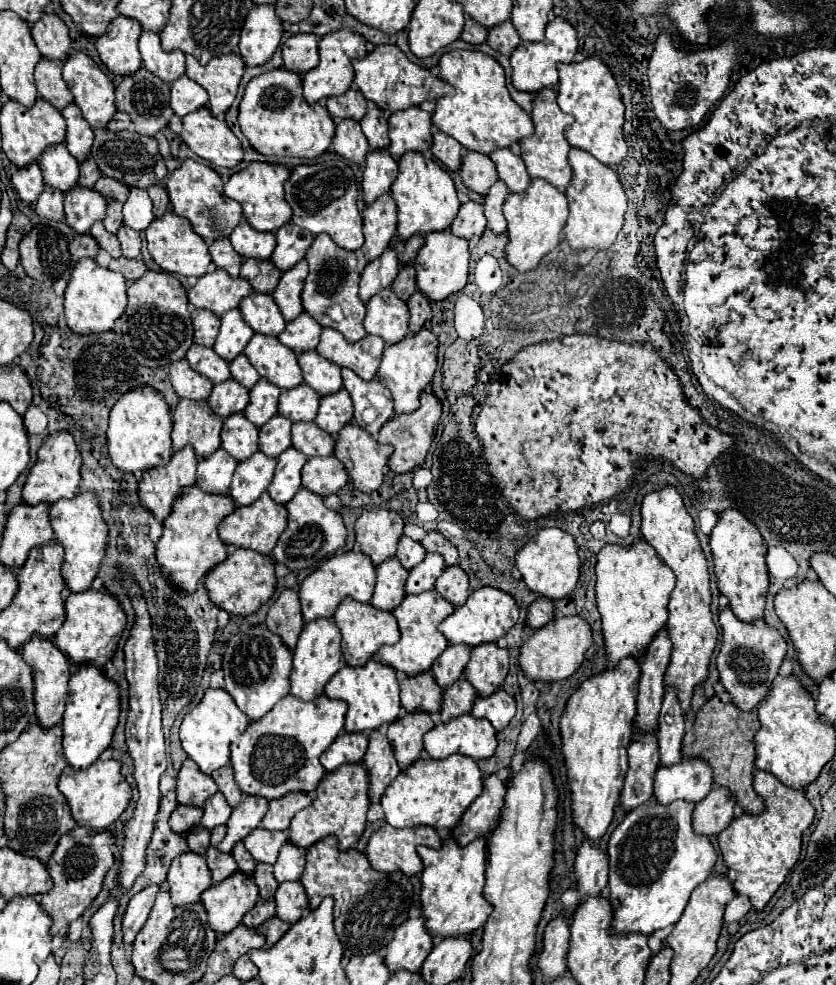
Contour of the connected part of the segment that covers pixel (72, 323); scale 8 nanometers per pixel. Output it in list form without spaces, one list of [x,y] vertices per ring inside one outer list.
[[[83,259],[75,265],[69,285],[65,289],[65,317],[67,325],[75,333],[103,333],[113,329],[115,319],[123,315],[127,307],[127,279],[121,273],[99,267],[93,259]]]

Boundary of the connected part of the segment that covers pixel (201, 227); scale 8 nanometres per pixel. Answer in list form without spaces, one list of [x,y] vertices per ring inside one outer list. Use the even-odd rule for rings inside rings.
[[[185,159],[179,169],[171,173],[171,177],[165,181],[169,199],[173,203],[173,211],[179,217],[185,217],[191,221],[191,227],[195,233],[199,233],[207,243],[219,239],[219,237],[229,237],[231,229],[241,223],[241,207],[237,201],[227,199],[223,195],[223,181],[215,169],[211,169],[205,163]],[[221,231],[221,233],[219,233]]]

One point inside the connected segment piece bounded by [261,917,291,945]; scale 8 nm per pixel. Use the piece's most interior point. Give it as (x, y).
(274, 928)

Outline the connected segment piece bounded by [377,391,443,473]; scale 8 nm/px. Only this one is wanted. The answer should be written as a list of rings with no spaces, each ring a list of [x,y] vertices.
[[[423,391],[421,397],[421,407],[411,411],[411,413],[403,413],[403,415],[393,415],[379,431],[377,441],[381,443],[391,443],[395,447],[393,455],[389,457],[389,467],[395,473],[407,473],[413,471],[415,467],[423,465],[425,455],[435,439],[435,429],[439,425],[439,417],[441,417],[441,401],[433,391]]]

